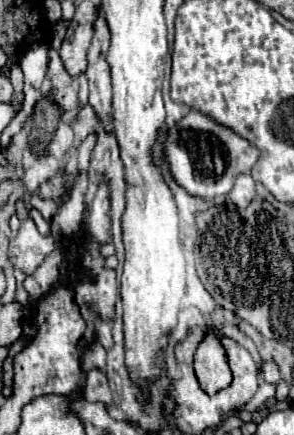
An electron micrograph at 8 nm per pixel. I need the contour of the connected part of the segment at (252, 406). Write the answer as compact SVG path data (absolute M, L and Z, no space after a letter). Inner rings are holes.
M259 383L259 389L257 389L257 393L253 395L253 399L251 401L247 401L247 405L241 405L239 409L235 409L235 415L239 415L239 413L243 413L243 411L249 411L249 413L255 413L257 411L257 407L259 405L263 405L269 397L273 397L275 395L275 387L273 385L269 385L269 383Z

